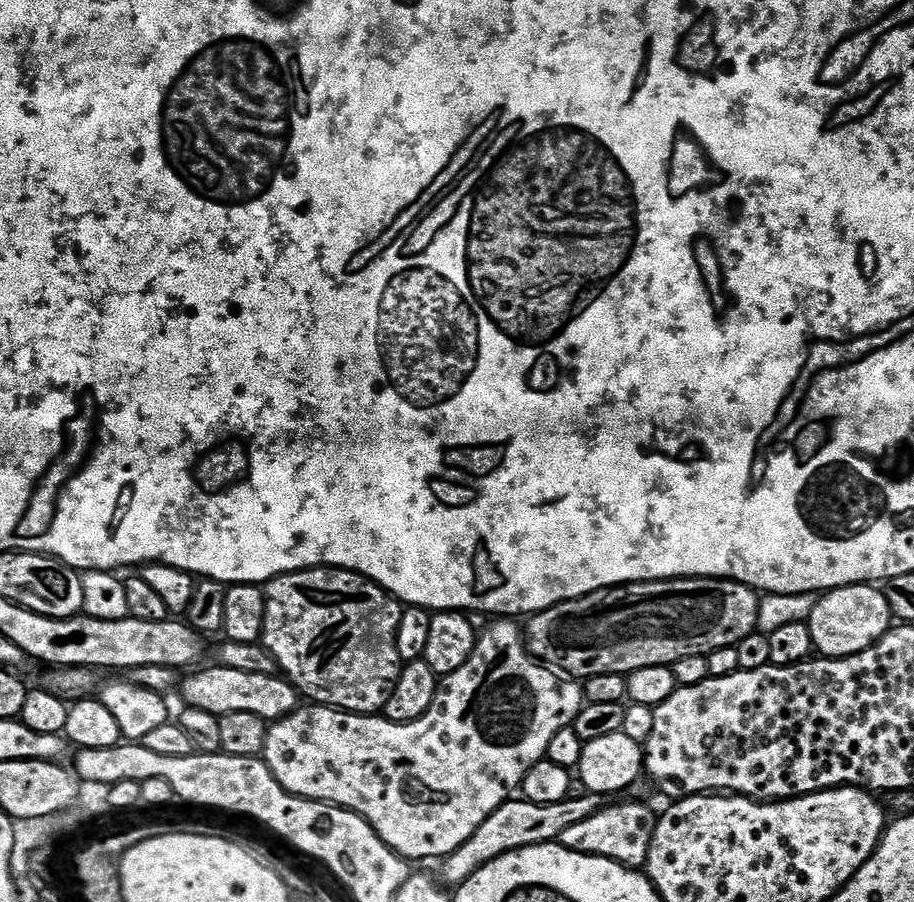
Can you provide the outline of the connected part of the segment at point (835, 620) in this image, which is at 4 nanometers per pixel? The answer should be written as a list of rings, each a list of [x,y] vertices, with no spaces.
[[[851,584],[823,593],[817,599],[807,623],[813,649],[821,652],[821,657],[839,658],[853,656],[876,644],[893,627],[894,617],[879,587],[872,584]]]

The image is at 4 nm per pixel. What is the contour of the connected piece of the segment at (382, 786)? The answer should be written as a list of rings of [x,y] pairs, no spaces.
[[[500,618],[488,629],[479,633],[474,650],[470,658],[454,674],[443,677],[442,683],[437,687],[432,703],[416,720],[405,719],[401,722],[396,718],[389,718],[384,714],[361,714],[359,712],[341,712],[338,708],[325,708],[323,706],[304,706],[297,707],[295,712],[275,721],[269,727],[266,734],[266,742],[262,759],[264,765],[272,771],[274,778],[287,792],[295,796],[301,796],[307,800],[321,800],[323,804],[334,804],[338,808],[345,808],[354,814],[358,814],[365,822],[372,827],[386,842],[386,846],[392,848],[397,856],[404,857],[409,862],[415,860],[432,860],[448,856],[454,850],[458,850],[502,806],[507,800],[513,799],[512,792],[521,787],[528,773],[537,762],[545,759],[550,746],[550,738],[558,734],[558,730],[571,728],[576,723],[576,716],[584,707],[583,687],[575,679],[561,678],[553,669],[543,665],[539,660],[534,660],[524,646],[522,628],[519,623],[513,622],[508,618]]]

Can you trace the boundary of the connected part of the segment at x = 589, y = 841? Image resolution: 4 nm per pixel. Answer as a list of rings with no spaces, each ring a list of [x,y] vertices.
[[[644,802],[632,803],[636,804],[609,803],[602,810],[598,810],[598,814],[590,814],[590,818],[562,830],[559,843],[587,856],[610,858],[628,868],[643,869],[648,862],[648,851],[656,833],[658,816],[655,811],[652,813],[646,805],[640,804]]]

